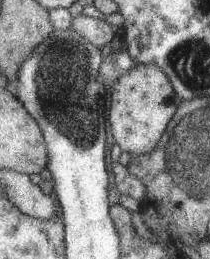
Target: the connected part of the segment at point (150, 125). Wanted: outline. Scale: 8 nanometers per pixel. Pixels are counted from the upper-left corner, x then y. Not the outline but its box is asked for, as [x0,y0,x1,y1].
[108,63,181,155]

